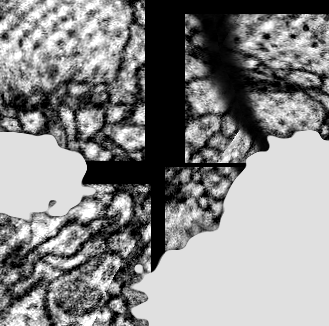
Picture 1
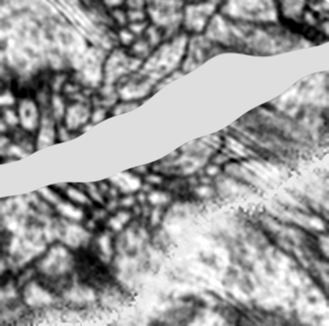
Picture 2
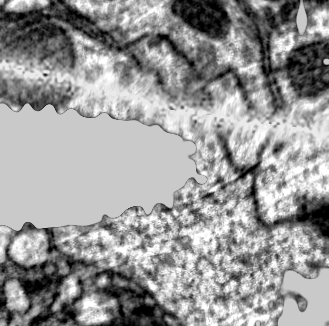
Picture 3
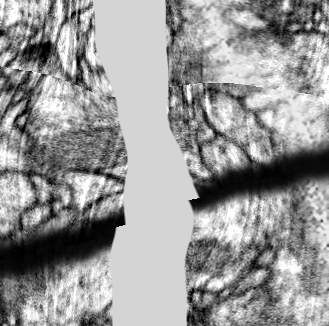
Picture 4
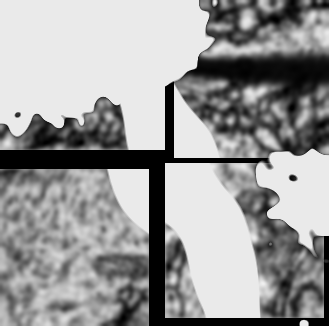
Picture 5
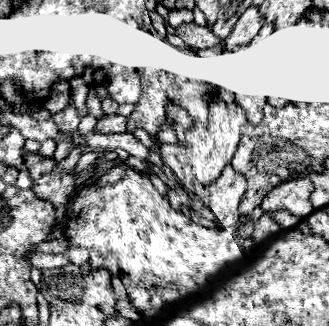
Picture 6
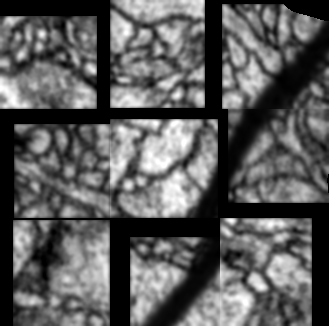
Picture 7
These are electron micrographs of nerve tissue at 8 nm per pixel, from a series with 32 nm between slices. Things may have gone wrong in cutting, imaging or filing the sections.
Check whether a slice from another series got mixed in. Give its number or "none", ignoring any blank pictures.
3

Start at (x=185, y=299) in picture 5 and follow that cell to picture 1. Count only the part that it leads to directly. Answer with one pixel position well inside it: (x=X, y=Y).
(x=89, y=304)

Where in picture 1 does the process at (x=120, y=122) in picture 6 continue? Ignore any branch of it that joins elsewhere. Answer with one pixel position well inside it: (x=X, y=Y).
(x=89, y=120)

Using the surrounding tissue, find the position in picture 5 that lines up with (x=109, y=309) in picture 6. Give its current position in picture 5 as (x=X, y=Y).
(x=183, y=289)

